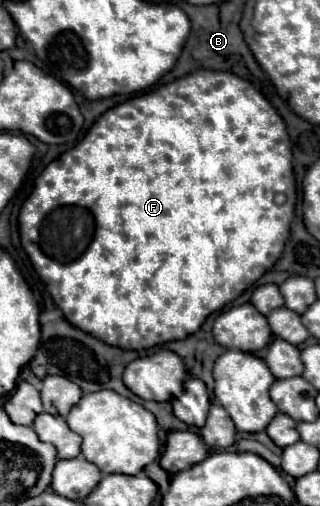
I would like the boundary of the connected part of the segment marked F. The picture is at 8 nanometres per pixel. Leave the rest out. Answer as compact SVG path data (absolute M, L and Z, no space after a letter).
M197 69L187 77L137 95L103 113L87 131L83 141L49 163L37 177L31 197L21 207L19 229L23 249L27 251L37 275L43 279L53 301L71 325L121 349L149 349L175 339L185 339L199 331L211 313L237 299L249 285L253 285L267 269L277 263L290 236L295 199L291 141L285 121L275 111L275 107L249 81L233 73Z

